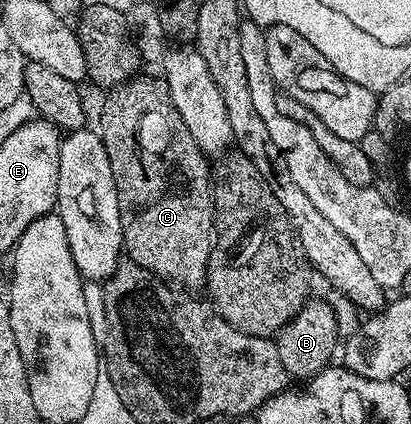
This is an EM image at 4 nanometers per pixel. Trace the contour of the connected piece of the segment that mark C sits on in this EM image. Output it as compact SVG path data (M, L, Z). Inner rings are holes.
M137 76L129 78L121 86L109 89L107 94L108 99L104 102L104 111L100 114L98 133L104 142L106 156L110 160L110 172L114 176L114 184L118 192L118 212L122 220L122 236L124 237L123 253L126 255L127 261L146 268L157 278L169 284L175 284L180 288L188 288L184 286L203 287L208 277L210 252L216 241L216 211L212 208L214 178L211 173L208 175L209 159L198 148L198 144L194 144L194 136L190 136L190 128L186 128L186 124L182 124L182 116L178 116L178 108L174 108L174 100L170 100L170 88L163 77L143 78L143 76Z

